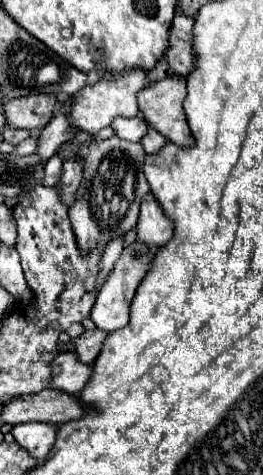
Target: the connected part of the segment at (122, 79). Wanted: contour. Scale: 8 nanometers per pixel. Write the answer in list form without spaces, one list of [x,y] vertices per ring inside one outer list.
[[[141,69],[123,73],[123,75],[115,75],[109,79],[101,79],[95,85],[85,85],[81,91],[77,91],[75,95],[71,95],[71,109],[67,111],[67,119],[73,127],[77,127],[79,131],[87,131],[87,133],[97,133],[103,127],[109,127],[113,117],[135,117],[139,115],[137,109],[137,99],[135,95],[143,89],[143,79],[145,73]]]

